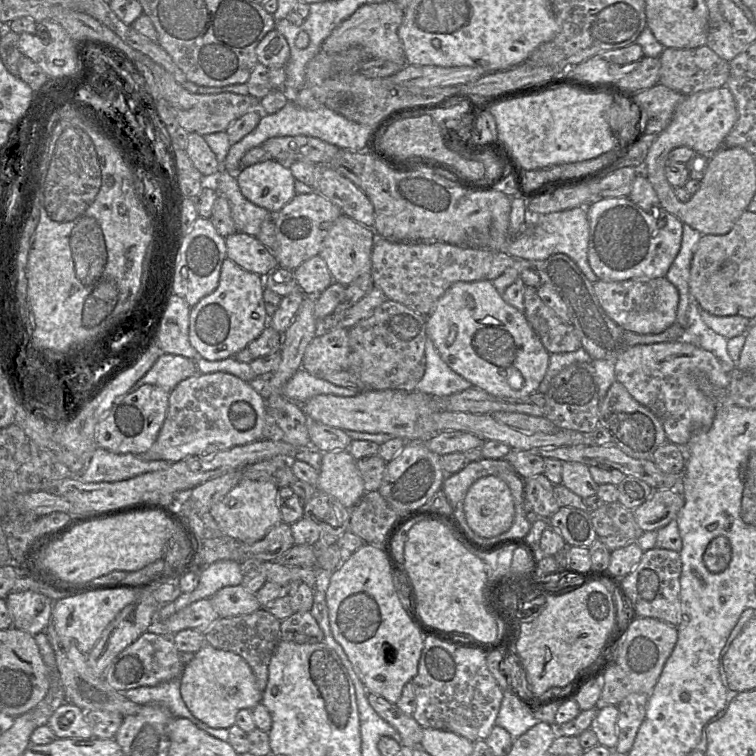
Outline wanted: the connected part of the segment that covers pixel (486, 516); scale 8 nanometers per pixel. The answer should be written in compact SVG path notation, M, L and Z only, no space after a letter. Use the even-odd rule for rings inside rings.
M494 475L476 480L463 500L468 526L484 538L499 536L510 529L514 520L514 503L507 483Z

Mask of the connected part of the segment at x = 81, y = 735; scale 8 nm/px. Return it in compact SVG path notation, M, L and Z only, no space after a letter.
M64 702L49 718L47 725L60 739L90 739L93 737L85 719L85 712L78 706Z

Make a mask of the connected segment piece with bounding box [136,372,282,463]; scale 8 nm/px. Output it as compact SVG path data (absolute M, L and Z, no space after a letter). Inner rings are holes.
M212 372L208 374L199 373L180 381L169 393L168 411L164 423L158 433L156 441L147 452L145 452L144 454L136 455L141 455L146 460L165 460L174 463L189 456L203 455L228 450L234 446L248 444L260 439L282 439L280 436L280 429L273 422L273 417L268 414L268 409L264 397L255 389L253 389L249 382L246 382L233 374L227 372Z

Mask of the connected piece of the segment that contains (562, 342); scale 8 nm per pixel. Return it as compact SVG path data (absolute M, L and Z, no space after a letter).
M525 286L524 306L527 321L550 354L574 352L581 347L573 325L562 321L546 306L536 288Z

